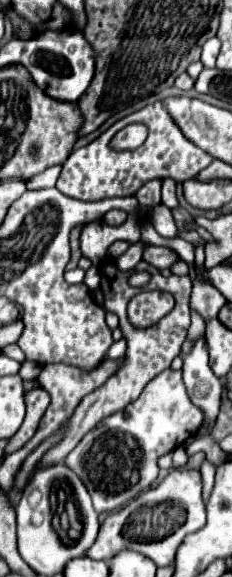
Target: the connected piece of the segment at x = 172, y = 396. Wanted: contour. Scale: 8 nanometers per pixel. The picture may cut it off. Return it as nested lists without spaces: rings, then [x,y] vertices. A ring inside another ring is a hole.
[[[168,368],[146,384],[138,400],[96,424],[64,462],[68,462],[68,468],[76,470],[88,486],[94,510],[108,514],[128,504],[140,490],[150,488],[158,478],[158,458],[196,434],[202,420],[204,414],[198,406],[192,406],[184,390],[182,372]]]

